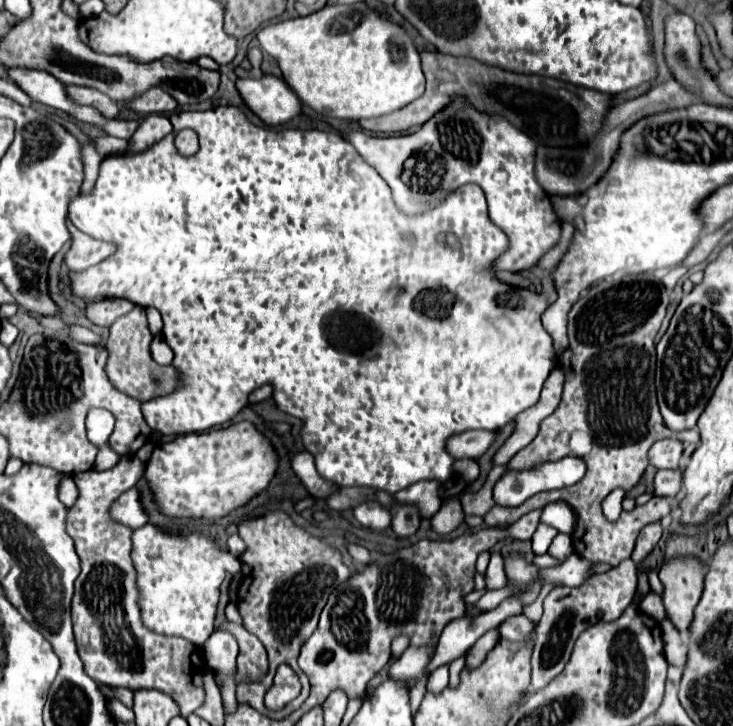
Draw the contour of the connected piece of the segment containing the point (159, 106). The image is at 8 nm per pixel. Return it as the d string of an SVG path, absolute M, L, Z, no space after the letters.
M152 89L152 91L146 91L144 97L140 99L134 99L134 103L120 103L120 105L126 105L138 113L162 113L162 115L170 115L174 109L176 109L176 101L160 91L160 89Z

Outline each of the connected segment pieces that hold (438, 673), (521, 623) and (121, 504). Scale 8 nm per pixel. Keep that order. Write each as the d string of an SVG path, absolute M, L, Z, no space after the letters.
M448 665L438 667L428 679L428 691L440 691L440 687L448 685Z
M514 615L506 619L500 627L500 637L514 643L526 643L534 631L534 623L528 621L524 615Z
M138 487L128 489L120 495L120 499L116 499L116 507L112 507L112 519L124 523L130 529L140 529L148 523L150 517L140 503Z

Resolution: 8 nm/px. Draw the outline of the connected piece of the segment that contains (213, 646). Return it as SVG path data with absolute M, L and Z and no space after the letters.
M214 631L208 643L204 643L204 647L200 649L204 651L204 661L208 663L208 667L222 673L230 673L234 669L234 661L240 653L236 637L228 631Z

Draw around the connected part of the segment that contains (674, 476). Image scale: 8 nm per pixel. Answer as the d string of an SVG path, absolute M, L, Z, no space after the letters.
M682 469L658 471L654 477L654 497L676 497L682 487Z

